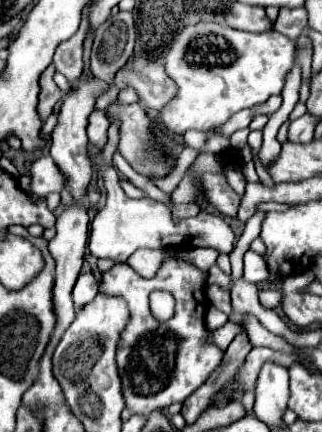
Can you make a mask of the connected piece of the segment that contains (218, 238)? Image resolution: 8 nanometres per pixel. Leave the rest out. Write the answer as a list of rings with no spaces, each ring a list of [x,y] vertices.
[[[90,146],[90,160],[94,170],[102,170],[102,178],[104,178],[104,188],[106,188],[106,204],[104,208],[98,210],[92,228],[90,228],[90,238],[88,238],[88,248],[96,258],[110,258],[116,262],[126,262],[128,256],[138,250],[138,248],[166,248],[166,246],[174,246],[174,248],[216,248],[220,252],[230,254],[234,248],[234,232],[232,228],[224,222],[224,218],[220,214],[210,214],[210,212],[200,212],[194,218],[182,220],[182,222],[174,222],[170,216],[170,210],[166,204],[152,200],[152,198],[144,198],[144,200],[134,200],[128,198],[124,190],[120,188],[118,172],[114,166],[106,166],[102,168],[96,162],[96,156],[102,150],[96,146]]]

